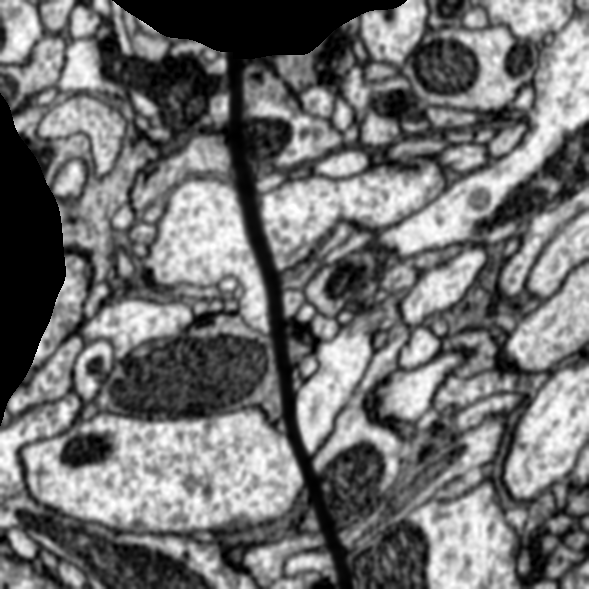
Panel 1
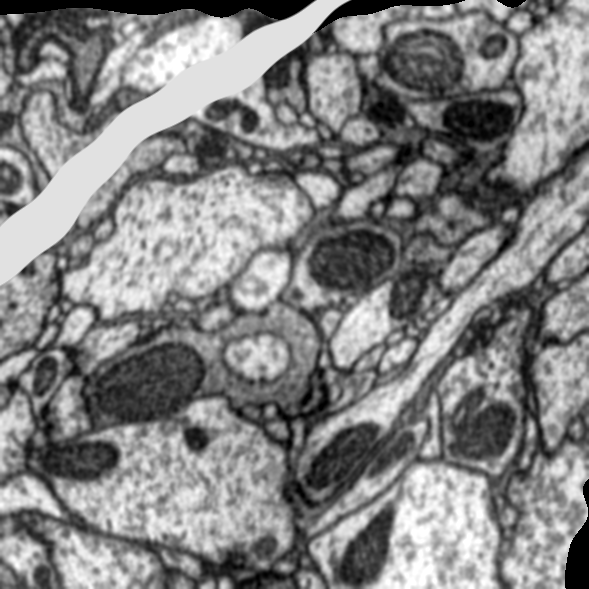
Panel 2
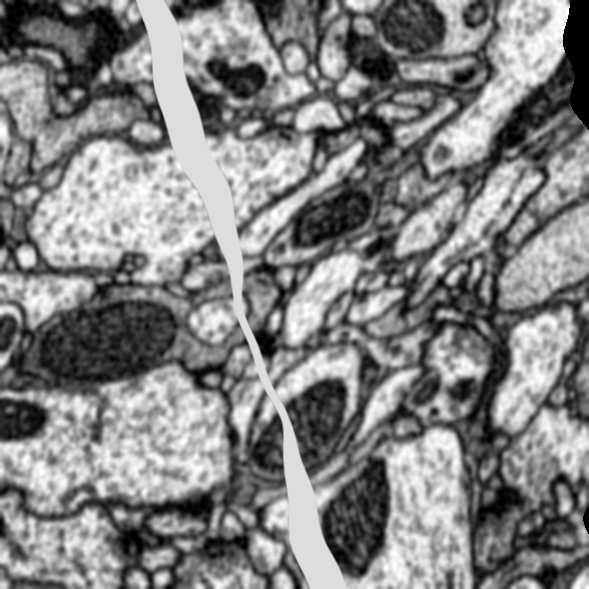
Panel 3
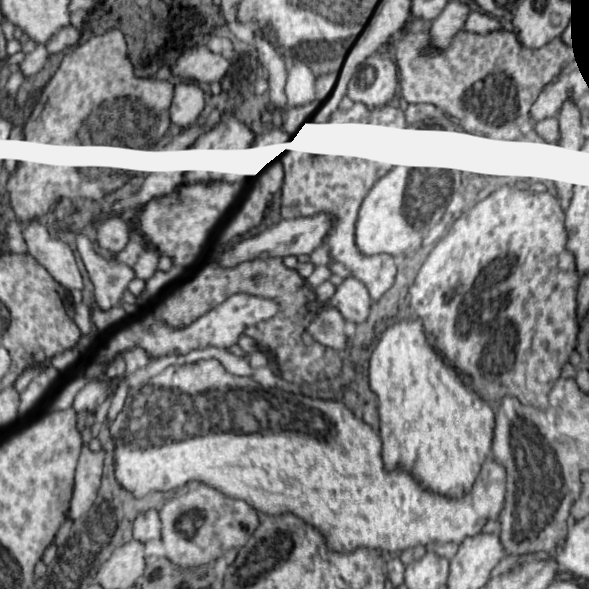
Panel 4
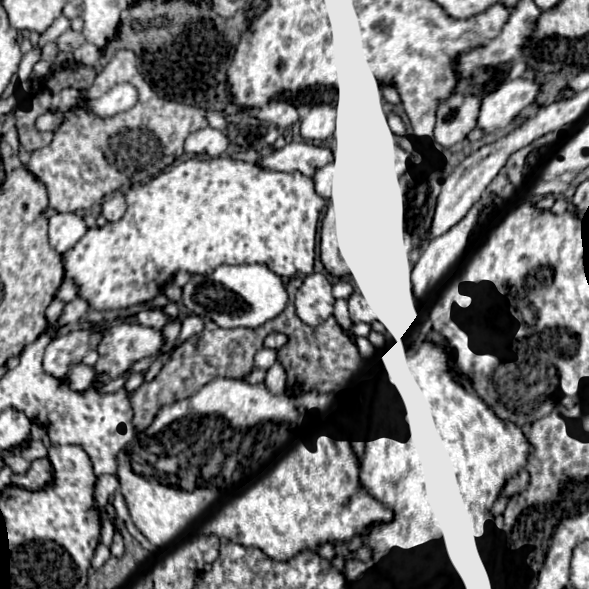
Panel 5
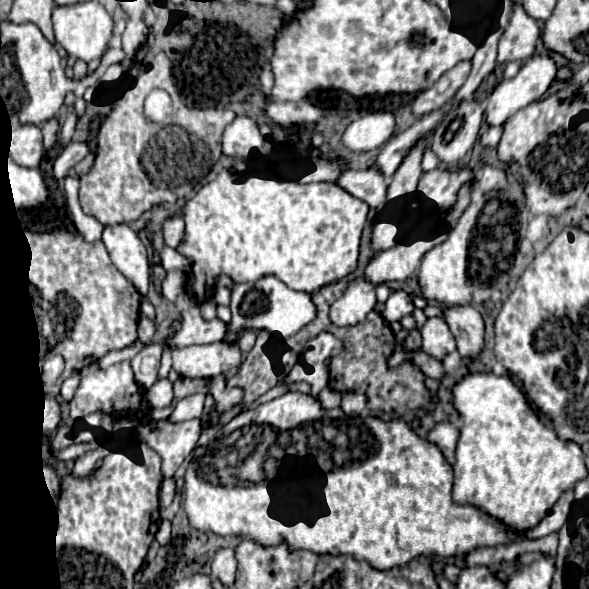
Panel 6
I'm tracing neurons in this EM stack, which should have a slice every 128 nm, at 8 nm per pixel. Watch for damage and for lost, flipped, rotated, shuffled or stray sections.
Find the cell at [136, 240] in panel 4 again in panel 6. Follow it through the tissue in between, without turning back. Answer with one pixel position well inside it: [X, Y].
[171, 259]

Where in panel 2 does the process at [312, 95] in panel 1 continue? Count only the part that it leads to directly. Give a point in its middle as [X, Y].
[285, 114]

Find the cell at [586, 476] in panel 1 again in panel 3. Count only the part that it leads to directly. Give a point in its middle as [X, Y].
[559, 398]

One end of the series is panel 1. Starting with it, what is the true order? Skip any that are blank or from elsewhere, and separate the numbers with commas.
1, 3, 2, 5, 6, 4

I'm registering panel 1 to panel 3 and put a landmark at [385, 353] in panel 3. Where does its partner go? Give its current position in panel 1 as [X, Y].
[433, 398]

